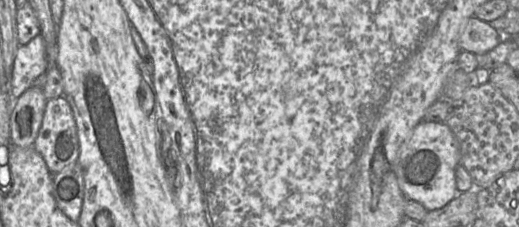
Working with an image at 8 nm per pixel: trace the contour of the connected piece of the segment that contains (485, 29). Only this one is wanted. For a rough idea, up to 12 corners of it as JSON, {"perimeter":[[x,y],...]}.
{"perimeter":[[474,16],[459,37],[461,51],[486,54],[500,42],[489,23]]}

